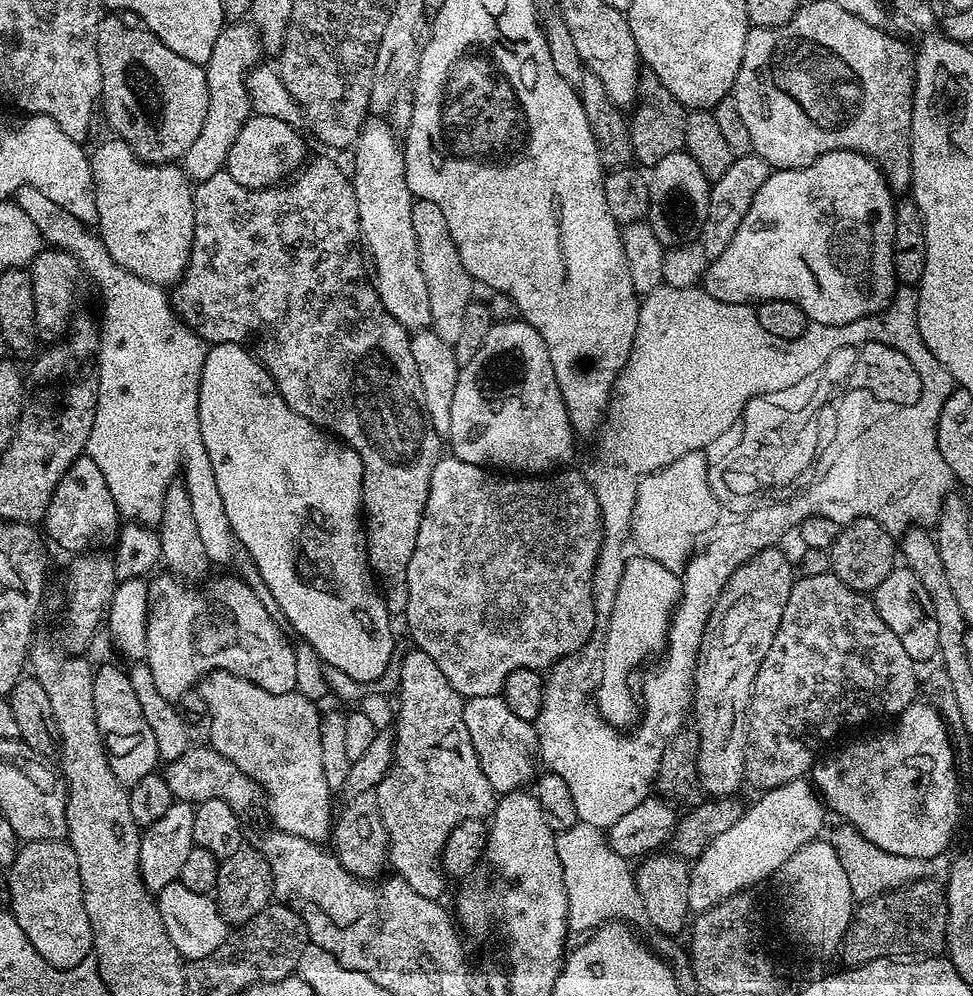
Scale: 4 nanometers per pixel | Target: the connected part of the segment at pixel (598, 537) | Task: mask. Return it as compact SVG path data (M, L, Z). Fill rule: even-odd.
M445 455L437 460L433 466L434 474L430 474L430 494L426 498L426 506L422 514L422 522L418 526L418 538L414 546L414 554L410 558L408 567L408 585L410 586L410 598L408 599L408 628L412 631L415 647L420 648L434 663L438 670L446 674L446 682L454 686L459 696L499 696L503 693L504 683L509 674L518 668L534 668L537 670L551 669L556 660L579 651L590 640L592 632L598 625L595 610L595 600L592 598L592 579L594 578L594 566L599 560L600 548L603 546L604 524L600 516L598 498L594 490L579 471L572 470L572 504L568 504L568 512L574 512L572 523L572 560L544 560L544 556L556 556L556 552L564 552L564 548L552 548L552 540L560 536L560 540L568 540L568 523L556 524L556 512L552 512L552 500L548 504L532 504L532 516L528 520L516 520L516 508L508 512L508 484L504 484L504 474L496 470L480 468L470 462L462 462L457 456Z

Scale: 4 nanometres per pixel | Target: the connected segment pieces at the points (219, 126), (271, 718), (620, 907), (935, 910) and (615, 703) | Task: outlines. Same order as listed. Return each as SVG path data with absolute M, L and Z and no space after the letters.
M226 26L216 35L216 39L220 41L220 88L212 84L212 112L206 112L206 122L202 122L198 138L194 138L190 150L186 150L182 158L184 173L193 182L205 180L227 165L230 148L251 113L247 71L256 66L258 56L262 53L261 43L253 31L237 32L231 26Z
M219 670L207 672L200 679L198 690L206 701L206 706L210 706L208 740L211 748L222 754L222 758L230 758L230 762L234 762L234 766L238 766L242 774L249 776L260 787L261 793L266 797L266 808L268 804L266 812L270 817L271 827L307 840L327 841L334 827L334 792L326 782L326 770L322 770L322 712L321 709L316 709L317 701L304 697L298 691L270 694L270 690L254 686L254 682L238 674Z
M577 823L557 835L556 849L564 865L564 885L568 887L568 923L575 931L577 928L587 933L612 917L620 922L644 920L642 898L638 898L633 869L625 857L612 851L601 829Z
M929 878L927 880L916 880L913 884L903 884L901 888L891 888L888 892L883 892L877 896L871 896L869 900L857 903L852 913L852 920L848 924L846 934L840 940L838 956L845 960L845 965L859 966L868 963L869 960L887 960L889 958L932 958L943 953L946 948L946 922L948 921L948 898L945 889L939 879Z
M633 555L625 559L614 598L616 616L612 616L612 636L608 636L608 672L604 672L604 688L600 688L600 699L595 702L601 718L617 730L627 729L637 719L638 704L632 701L628 679L643 660L651 661L663 649L668 639L672 611L680 600L681 591L681 577L677 573L650 557Z

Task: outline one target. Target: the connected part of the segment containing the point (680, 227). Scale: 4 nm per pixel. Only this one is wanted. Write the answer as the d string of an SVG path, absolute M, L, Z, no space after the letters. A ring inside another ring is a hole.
M687 150L666 154L662 162L650 169L647 177L650 206L646 219L654 230L654 238L658 238L665 249L699 241L706 222L706 210L710 207L710 182L706 174L698 170L698 162L690 158Z

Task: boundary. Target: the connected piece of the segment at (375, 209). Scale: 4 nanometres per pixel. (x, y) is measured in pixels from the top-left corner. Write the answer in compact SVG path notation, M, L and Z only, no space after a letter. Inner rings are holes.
M369 115L354 145L356 173L353 171L350 179L358 202L362 244L374 273L376 292L385 310L409 333L415 334L431 325L432 315L430 294L426 294L426 274L422 274L420 265L418 238L414 238L414 197L410 186L406 186L404 150L396 132L387 120Z

